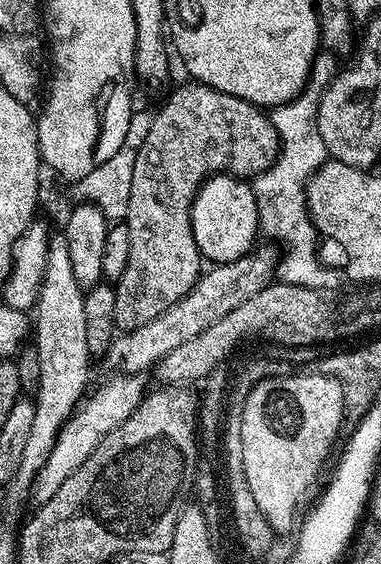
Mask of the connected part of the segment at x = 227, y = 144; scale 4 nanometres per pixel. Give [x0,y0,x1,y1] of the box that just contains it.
[114,81,279,333]

